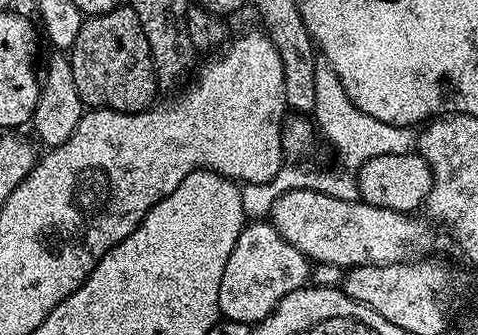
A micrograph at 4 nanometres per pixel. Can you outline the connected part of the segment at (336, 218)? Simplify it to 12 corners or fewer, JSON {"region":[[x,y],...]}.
{"region":[[291,189],[270,224],[309,262],[399,265],[421,217]]}

